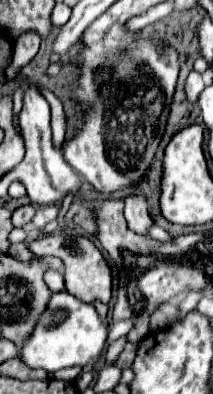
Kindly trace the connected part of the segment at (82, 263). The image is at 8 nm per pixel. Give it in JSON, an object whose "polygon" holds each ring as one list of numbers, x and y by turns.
{"polygon":[[46,235,32,241,30,251,38,257,58,257,64,261,64,283,66,291,78,297,84,303,102,301,104,305,112,299,112,269,98,247,86,237,70,237,70,235]]}

